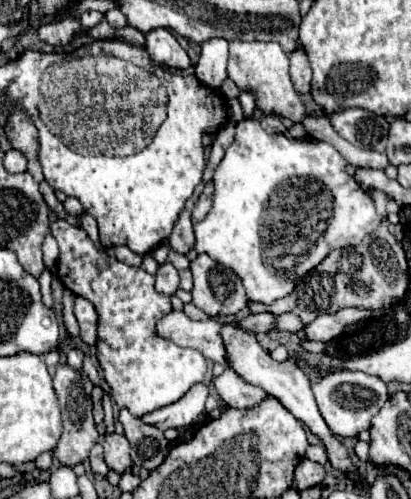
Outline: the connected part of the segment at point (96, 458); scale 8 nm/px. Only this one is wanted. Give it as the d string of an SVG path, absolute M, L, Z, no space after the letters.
M98 442L92 452L90 452L90 464L92 464L92 472L100 472L100 474L108 474L108 466L104 462L104 450L102 450L102 444Z

